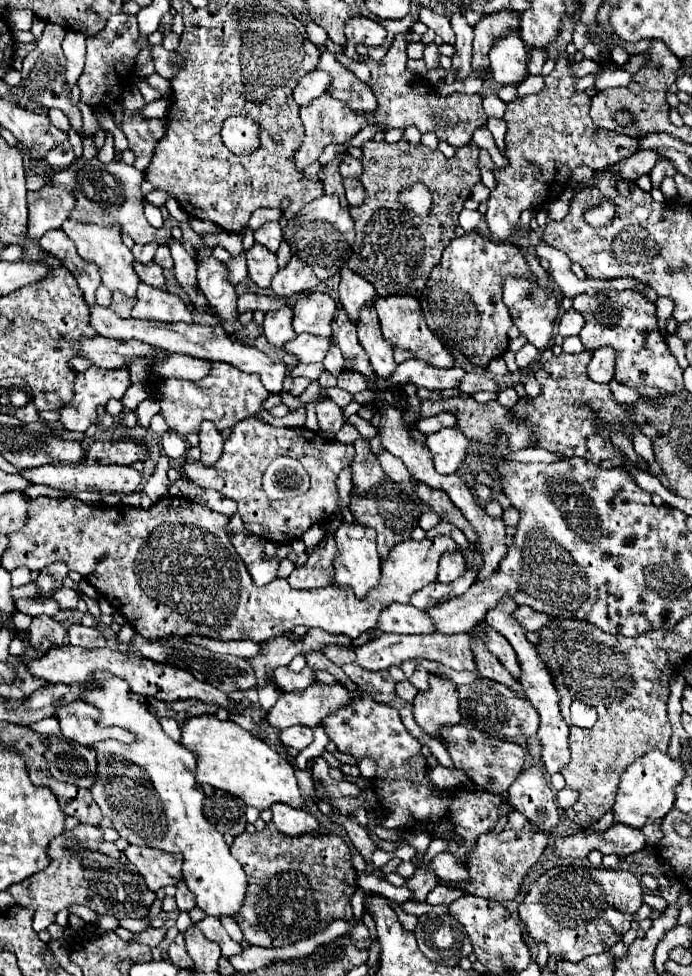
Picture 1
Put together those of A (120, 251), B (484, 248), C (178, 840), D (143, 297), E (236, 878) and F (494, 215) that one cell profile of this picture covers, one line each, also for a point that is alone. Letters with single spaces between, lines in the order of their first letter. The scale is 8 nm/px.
A
B
C E
D
F

